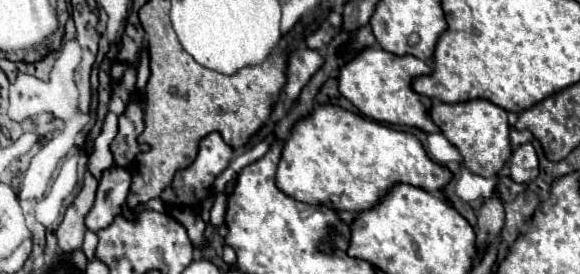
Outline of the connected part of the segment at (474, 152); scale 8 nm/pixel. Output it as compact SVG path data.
M469 100L451 106L439 102L431 108L431 118L439 126L441 134L459 150L459 154L463 156L463 166L473 174L493 178L501 172L505 162L511 158L507 112L491 104L489 100Z

